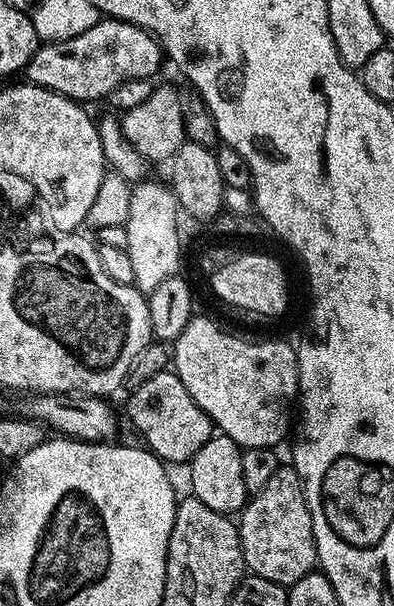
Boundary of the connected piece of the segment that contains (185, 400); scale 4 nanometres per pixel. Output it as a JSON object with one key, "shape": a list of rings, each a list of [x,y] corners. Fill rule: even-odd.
{"shape":[[[170,369],[157,372],[145,384],[130,391],[131,399],[127,402],[127,418],[131,426],[140,434],[142,445],[156,454],[165,464],[171,462],[190,463],[197,452],[213,436],[213,423],[209,415],[197,408],[197,400],[189,396],[185,384]]]}

